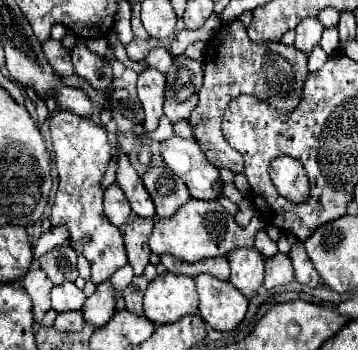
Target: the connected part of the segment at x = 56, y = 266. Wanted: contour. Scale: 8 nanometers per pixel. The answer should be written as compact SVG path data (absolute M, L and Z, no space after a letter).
M59 245L51 249L39 259L39 263L55 285L77 279L77 255L69 245Z

